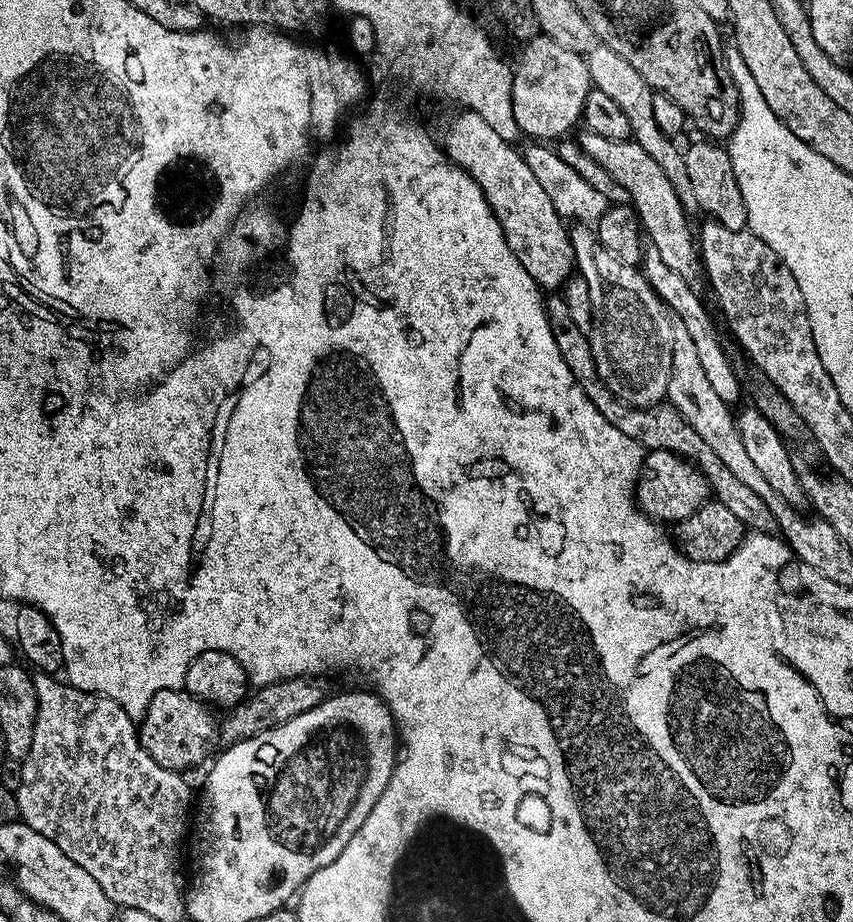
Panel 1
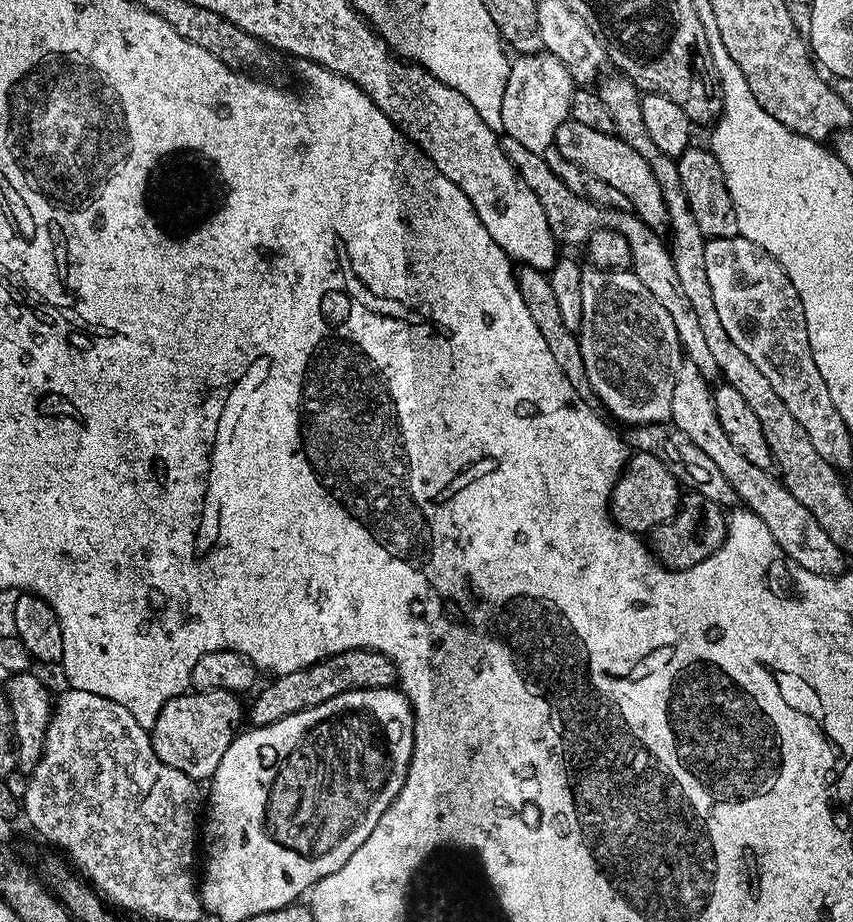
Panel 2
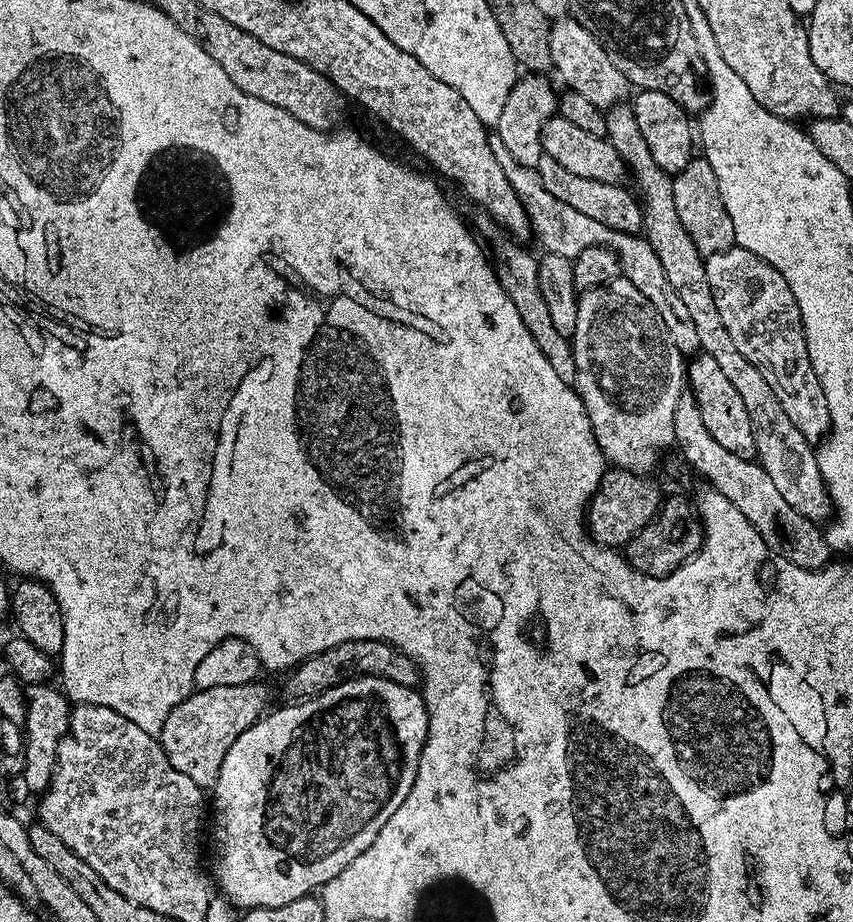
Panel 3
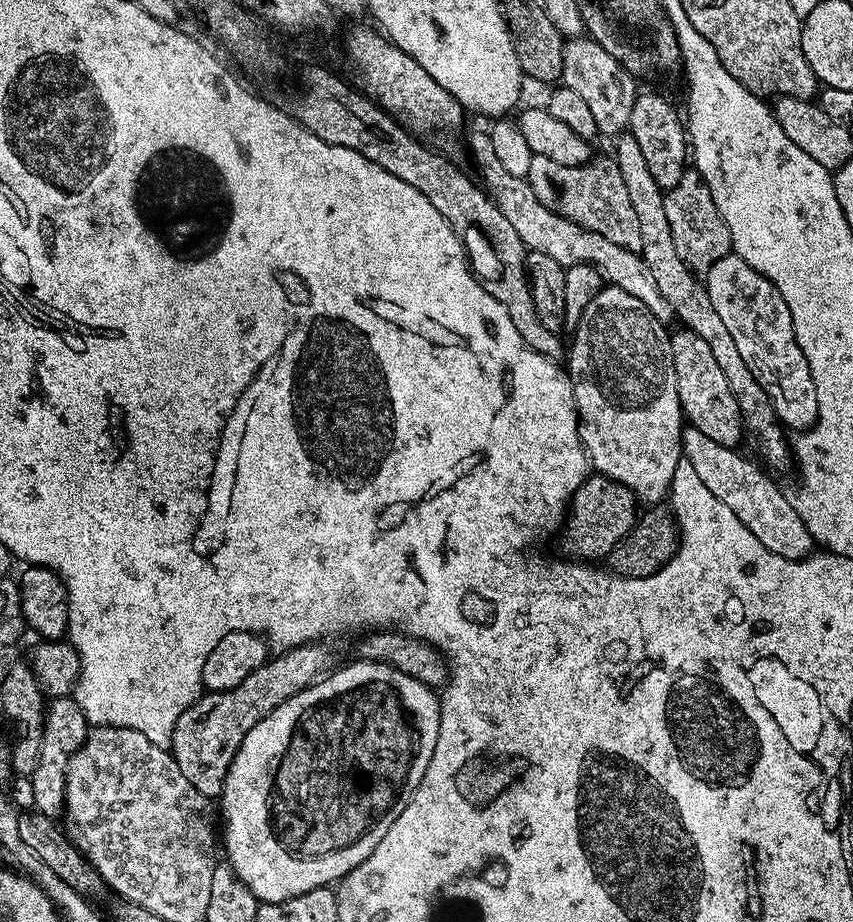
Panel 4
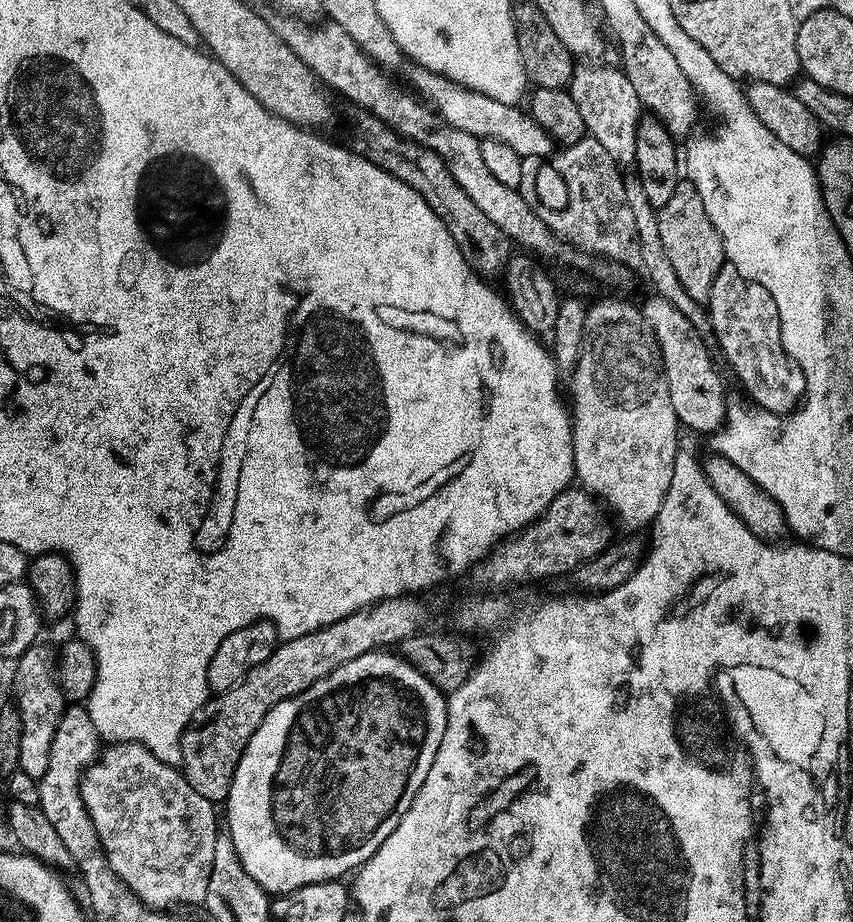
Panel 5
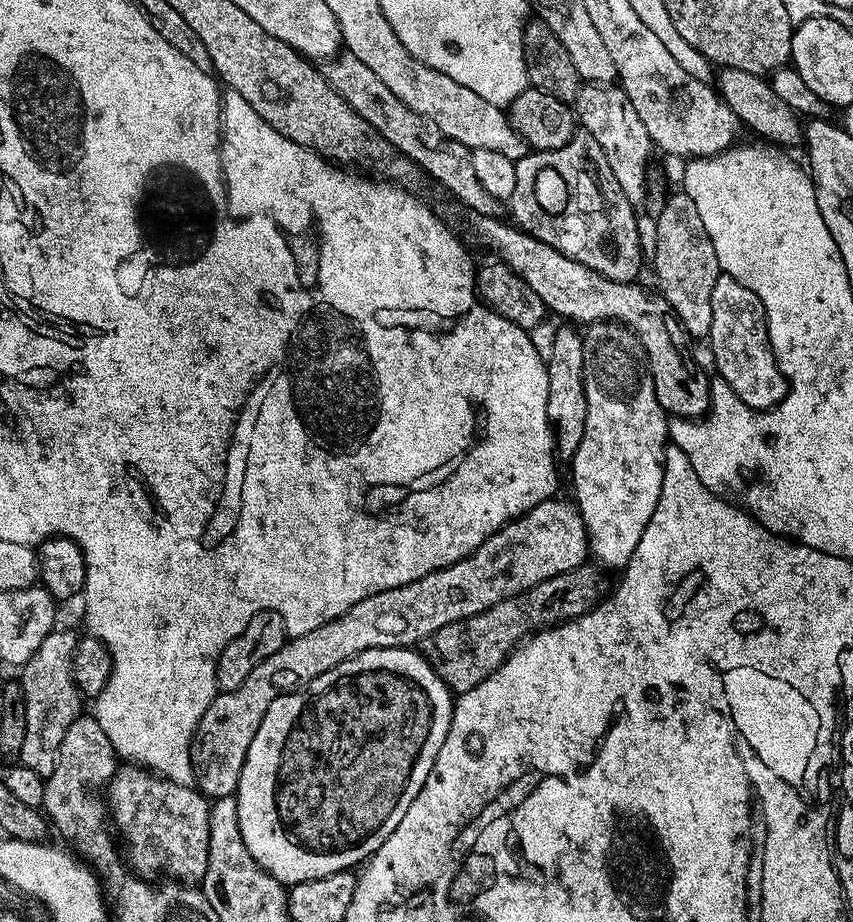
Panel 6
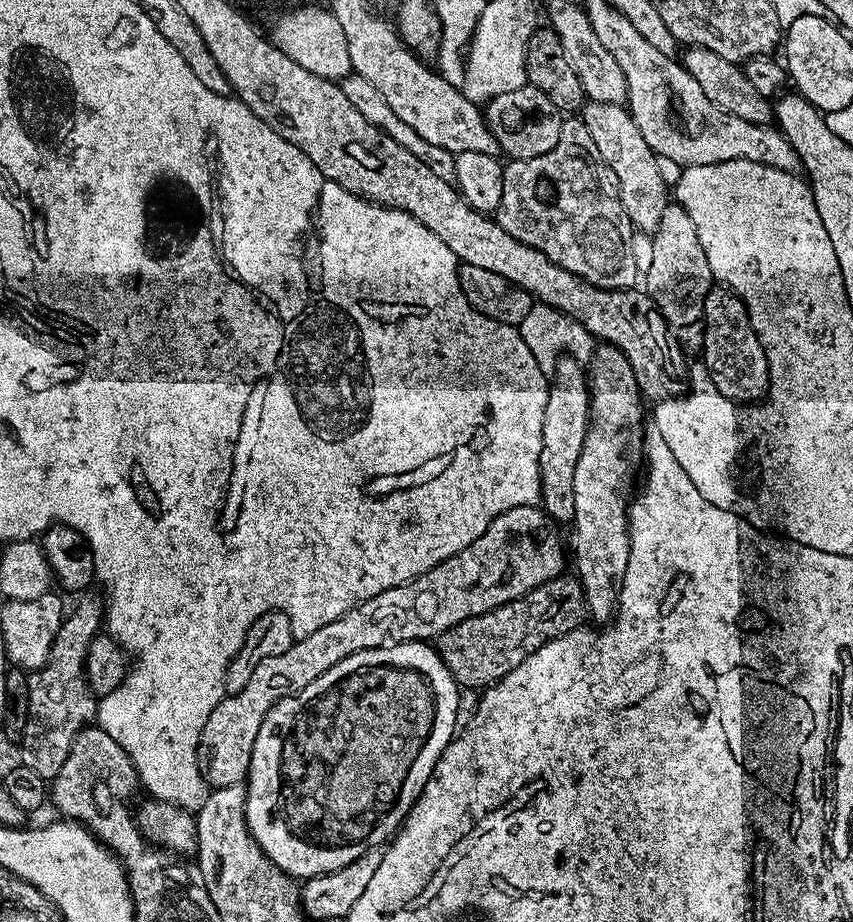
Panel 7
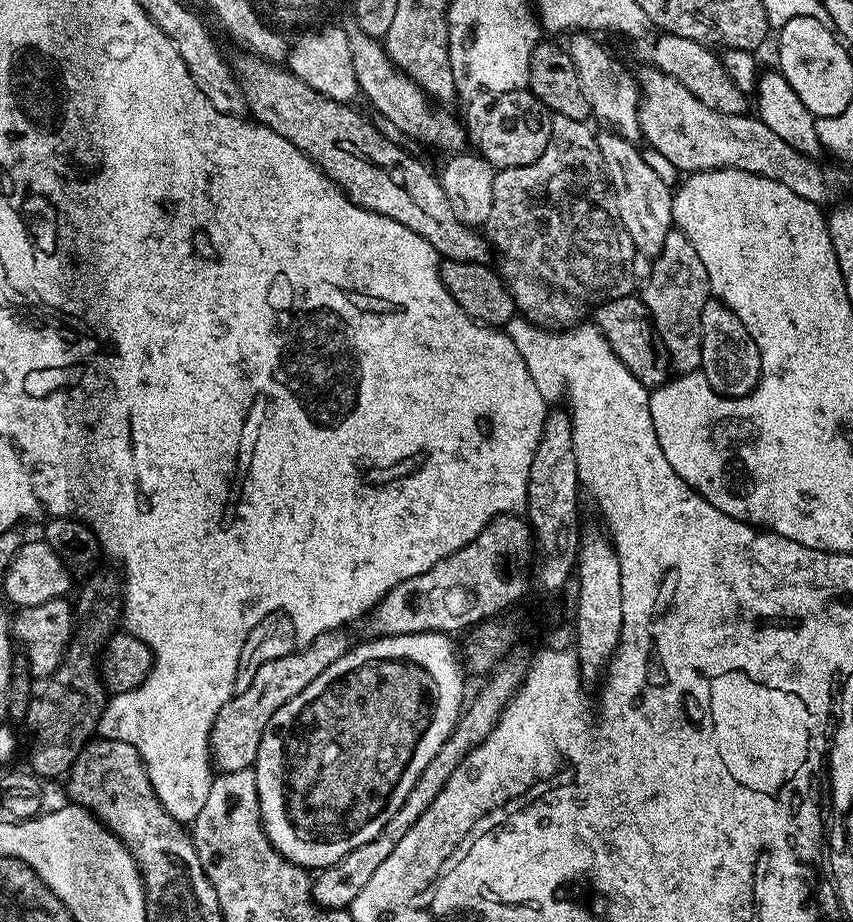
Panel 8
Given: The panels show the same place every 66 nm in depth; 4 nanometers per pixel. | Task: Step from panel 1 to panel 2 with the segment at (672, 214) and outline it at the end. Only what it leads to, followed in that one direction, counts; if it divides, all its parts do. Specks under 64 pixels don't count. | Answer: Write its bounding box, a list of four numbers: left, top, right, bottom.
[554,118,668,233]

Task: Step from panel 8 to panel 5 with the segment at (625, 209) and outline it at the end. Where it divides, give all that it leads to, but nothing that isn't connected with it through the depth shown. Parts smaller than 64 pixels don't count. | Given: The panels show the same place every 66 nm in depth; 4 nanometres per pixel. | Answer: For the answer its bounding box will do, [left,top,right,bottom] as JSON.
[567,62,642,165]

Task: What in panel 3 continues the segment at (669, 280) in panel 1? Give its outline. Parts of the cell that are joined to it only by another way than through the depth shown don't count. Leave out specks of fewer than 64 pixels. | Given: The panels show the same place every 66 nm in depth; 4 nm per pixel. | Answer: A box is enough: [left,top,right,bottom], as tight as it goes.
[603,230,701,358]

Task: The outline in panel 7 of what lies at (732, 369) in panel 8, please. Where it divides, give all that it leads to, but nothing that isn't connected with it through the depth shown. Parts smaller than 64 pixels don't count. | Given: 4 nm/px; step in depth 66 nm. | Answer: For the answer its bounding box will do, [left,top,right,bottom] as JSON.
[702,286,768,402]

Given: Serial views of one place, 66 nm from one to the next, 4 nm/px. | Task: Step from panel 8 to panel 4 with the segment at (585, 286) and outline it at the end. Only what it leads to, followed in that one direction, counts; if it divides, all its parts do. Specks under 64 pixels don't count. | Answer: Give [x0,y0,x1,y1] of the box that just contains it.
[530,156,642,252]

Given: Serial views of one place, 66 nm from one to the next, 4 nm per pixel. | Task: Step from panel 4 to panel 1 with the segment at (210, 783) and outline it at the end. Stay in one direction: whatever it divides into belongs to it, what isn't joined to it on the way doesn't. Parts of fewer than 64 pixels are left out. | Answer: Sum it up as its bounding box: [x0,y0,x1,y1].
[138,688,218,773]

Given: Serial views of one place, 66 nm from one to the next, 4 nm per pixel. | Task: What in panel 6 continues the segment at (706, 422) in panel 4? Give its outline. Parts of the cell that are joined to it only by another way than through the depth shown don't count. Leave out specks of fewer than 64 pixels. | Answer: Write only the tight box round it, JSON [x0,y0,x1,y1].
[471,214,712,418]

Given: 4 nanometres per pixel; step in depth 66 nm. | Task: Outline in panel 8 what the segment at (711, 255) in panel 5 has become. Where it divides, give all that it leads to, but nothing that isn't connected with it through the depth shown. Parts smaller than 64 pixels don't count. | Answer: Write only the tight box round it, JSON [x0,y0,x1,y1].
[642,230,710,372]

